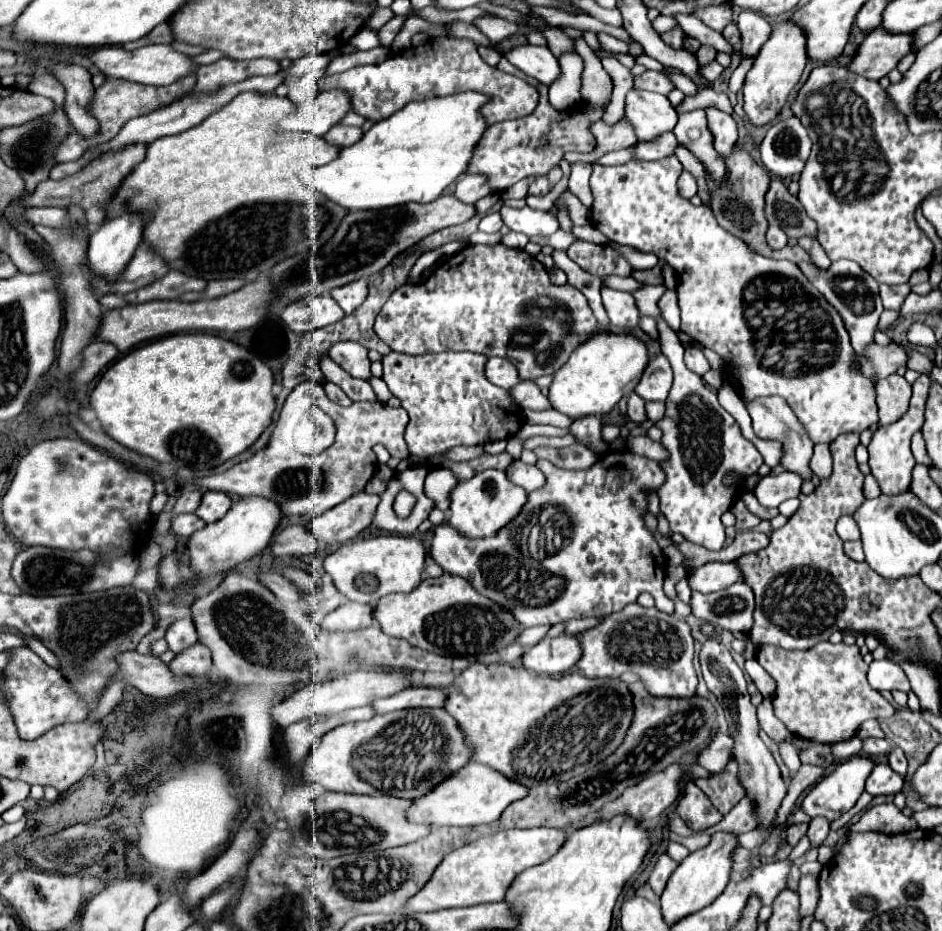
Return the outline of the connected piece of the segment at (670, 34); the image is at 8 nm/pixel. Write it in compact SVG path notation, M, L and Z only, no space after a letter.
M675 26L675 28L667 30L667 32L663 32L663 34L661 34L661 40L663 40L667 46L671 46L671 48L679 50L679 48L683 48L685 32L683 32L679 26Z

